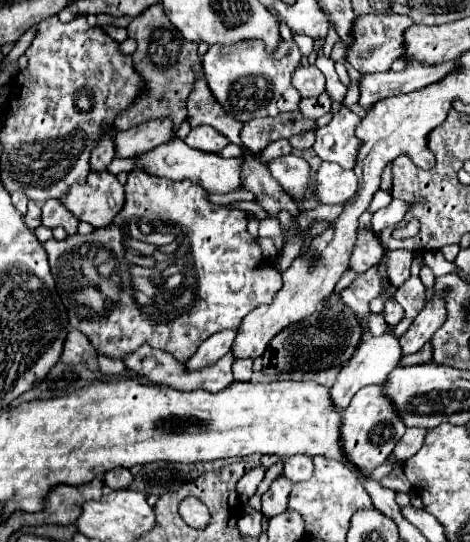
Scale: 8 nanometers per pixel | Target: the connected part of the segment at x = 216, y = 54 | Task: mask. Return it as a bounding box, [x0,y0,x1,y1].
[202,40,302,122]

